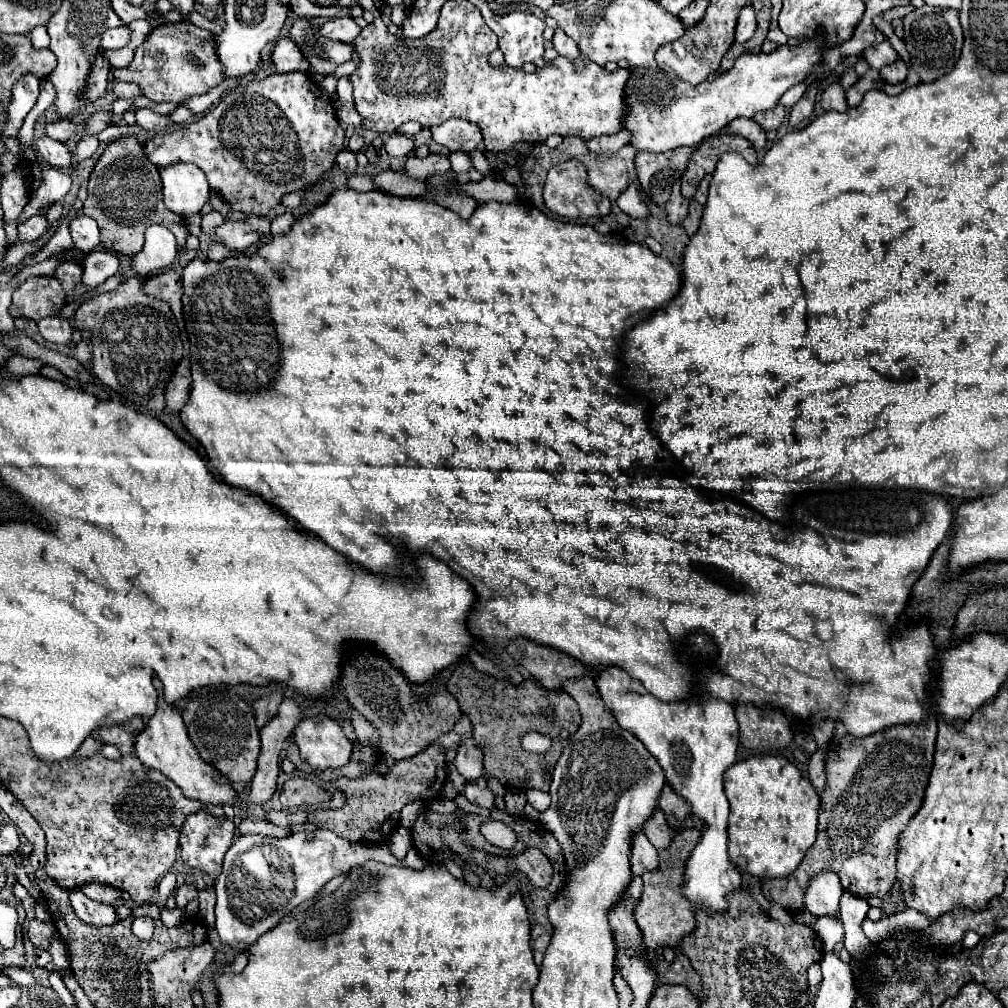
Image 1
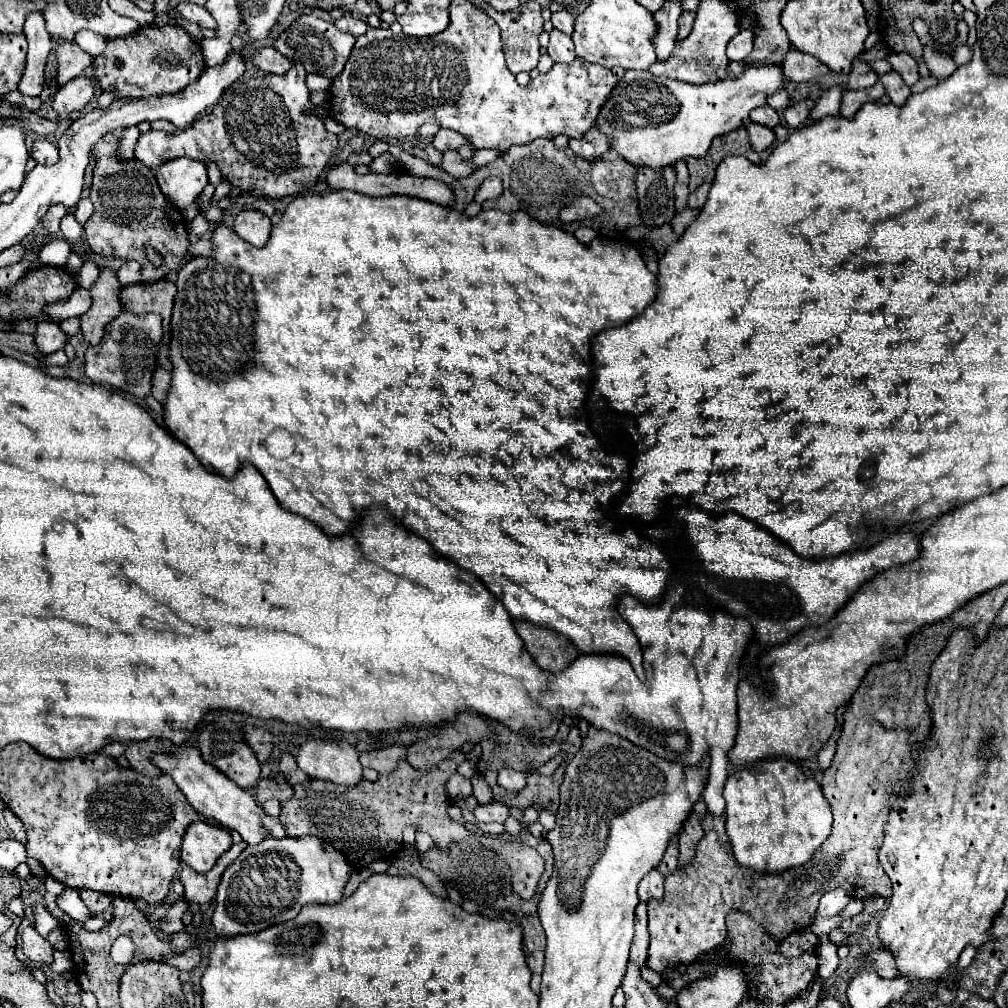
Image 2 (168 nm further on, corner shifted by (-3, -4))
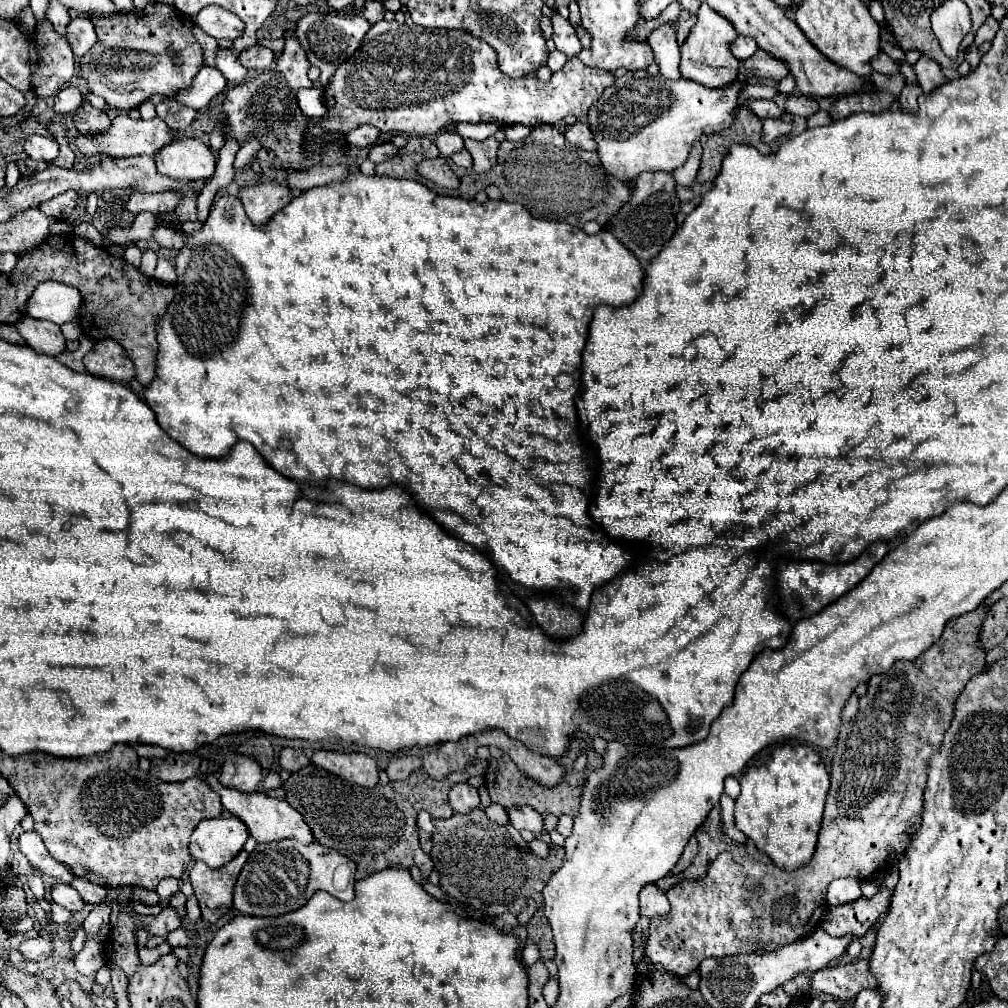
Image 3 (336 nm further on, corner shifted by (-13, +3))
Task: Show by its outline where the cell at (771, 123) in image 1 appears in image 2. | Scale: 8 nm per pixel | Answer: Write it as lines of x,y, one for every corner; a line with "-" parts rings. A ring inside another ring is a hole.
761,105
761,107
755,107
751,113
749,113
749,119
753,123
761,123
769,129
773,129
777,123
779,123
779,115
775,109
771,109
769,105

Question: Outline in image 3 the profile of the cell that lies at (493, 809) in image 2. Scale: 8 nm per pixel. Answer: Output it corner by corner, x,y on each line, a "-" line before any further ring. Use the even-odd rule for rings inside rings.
511,806
507,808
507,816
509,816
509,824
515,826
517,830
531,830
533,834
541,832
543,830
543,820
541,820
541,814
535,812
531,806

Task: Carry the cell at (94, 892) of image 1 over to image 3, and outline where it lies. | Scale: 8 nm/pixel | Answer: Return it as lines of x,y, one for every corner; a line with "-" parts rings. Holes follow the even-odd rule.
73,878
71,880
71,886
81,894
81,898
87,902
87,904
101,904
105,898
107,898
107,888
99,886
99,884
93,884
85,878

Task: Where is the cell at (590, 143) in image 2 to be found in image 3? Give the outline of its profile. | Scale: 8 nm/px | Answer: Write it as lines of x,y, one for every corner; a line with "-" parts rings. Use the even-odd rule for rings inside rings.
577,120
573,126
567,126
565,138
567,138
567,142
571,142
571,144
583,148
583,150
595,150
593,134
591,134
587,122
583,122
583,120

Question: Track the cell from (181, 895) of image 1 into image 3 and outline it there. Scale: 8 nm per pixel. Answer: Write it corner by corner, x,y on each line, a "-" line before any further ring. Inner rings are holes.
167,904
167,906
161,910
161,914
155,916
155,920
153,920
151,926
147,928
147,932
153,934
153,936
167,936
171,930
175,930
175,928
179,928
179,926
181,926
181,916
179,916
179,912
177,912
171,904

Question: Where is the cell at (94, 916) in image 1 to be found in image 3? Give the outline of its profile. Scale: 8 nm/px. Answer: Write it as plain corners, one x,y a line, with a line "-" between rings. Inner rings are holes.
55,884
51,888
51,900
71,912
81,912
85,908
83,898
79,898
79,892
69,884

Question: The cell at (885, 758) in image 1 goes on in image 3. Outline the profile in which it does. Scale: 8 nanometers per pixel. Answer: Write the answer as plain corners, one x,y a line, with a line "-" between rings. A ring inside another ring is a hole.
983,602
973,612
951,620
939,642
925,650
919,658
899,660
887,672
875,674
867,684
867,694
859,700
859,712
847,724
841,726
837,738
833,768
831,768
831,790
827,794
823,824
819,830
817,850
805,866
785,872
777,868
767,854
757,850
751,842
731,844
721,852
701,880
683,880
669,888
667,898
671,912
667,918
653,918
649,924
649,940
645,954
651,962
661,964
665,970
677,976
695,972
703,958
727,956
727,954
749,954
759,948
777,950
819,928
825,912
825,892
831,880
839,876
851,876
859,882
871,880
879,870
887,868
893,854
907,846
905,834
911,834
919,826
923,808
923,790
927,780
927,766
931,756
939,750
943,734
953,718
954,705
963,690
965,678
973,676
985,666
985,650
981,648
979,634
983,618
987,616
987,604

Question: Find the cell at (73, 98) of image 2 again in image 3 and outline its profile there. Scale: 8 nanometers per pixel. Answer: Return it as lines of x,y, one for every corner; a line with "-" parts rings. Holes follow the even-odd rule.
71,84
71,86
65,86
57,92
53,108
59,114
67,114
67,112
75,112
81,104
83,104
83,92

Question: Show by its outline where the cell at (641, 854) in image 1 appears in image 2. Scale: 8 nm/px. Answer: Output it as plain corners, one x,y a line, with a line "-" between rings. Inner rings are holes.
657,869
653,873
647,873
639,885
639,901
647,903
651,899
663,901
663,877

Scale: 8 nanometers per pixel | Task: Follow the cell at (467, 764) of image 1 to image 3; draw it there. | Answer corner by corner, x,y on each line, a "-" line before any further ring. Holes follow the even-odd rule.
459,782
449,790
449,804
455,812
469,812
479,806
479,794
477,788
473,788
469,782

